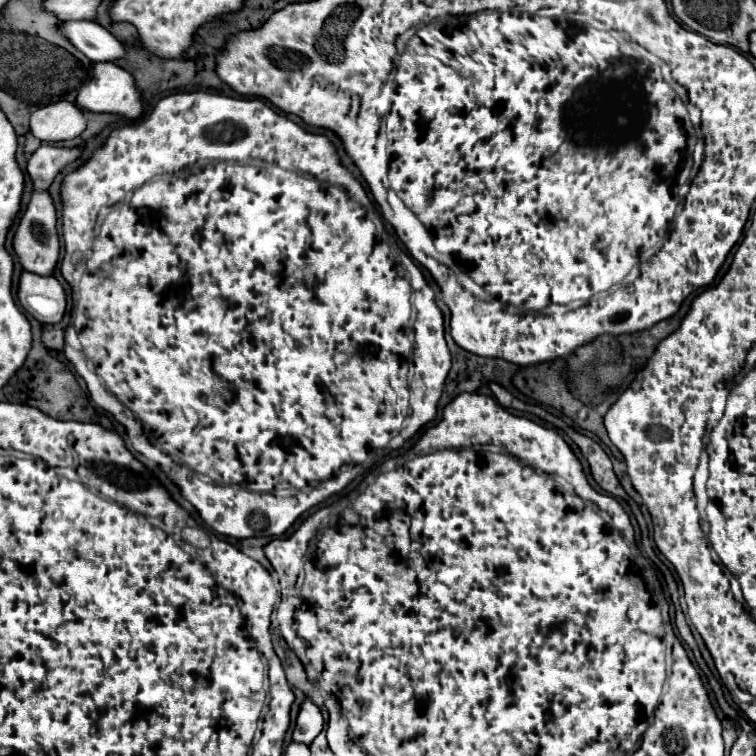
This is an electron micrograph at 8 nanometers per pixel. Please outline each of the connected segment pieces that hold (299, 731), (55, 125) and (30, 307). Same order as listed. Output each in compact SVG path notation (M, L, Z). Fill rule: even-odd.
M307 698L301 704L299 716L297 716L297 726L293 732L293 740L301 742L305 746L311 746L311 742L315 740L315 736L323 730L323 716L319 712L319 708Z
M67 100L43 106L31 114L31 134L45 142L73 140L85 128L85 112Z
M23 272L19 280L21 306L41 324L57 324L67 310L65 288L53 276Z

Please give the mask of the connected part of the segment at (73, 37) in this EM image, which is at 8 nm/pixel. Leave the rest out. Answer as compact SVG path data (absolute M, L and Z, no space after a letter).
M93 20L65 22L63 34L93 62L113 62L127 56L127 46L107 28Z

